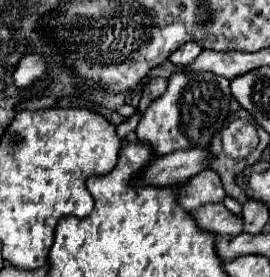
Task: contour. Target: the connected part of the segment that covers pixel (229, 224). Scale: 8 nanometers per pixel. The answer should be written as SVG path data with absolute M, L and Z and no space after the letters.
M206 204L196 210L192 210L196 222L200 228L216 232L216 234L242 234L244 232L244 220L230 210L226 210L224 204Z

